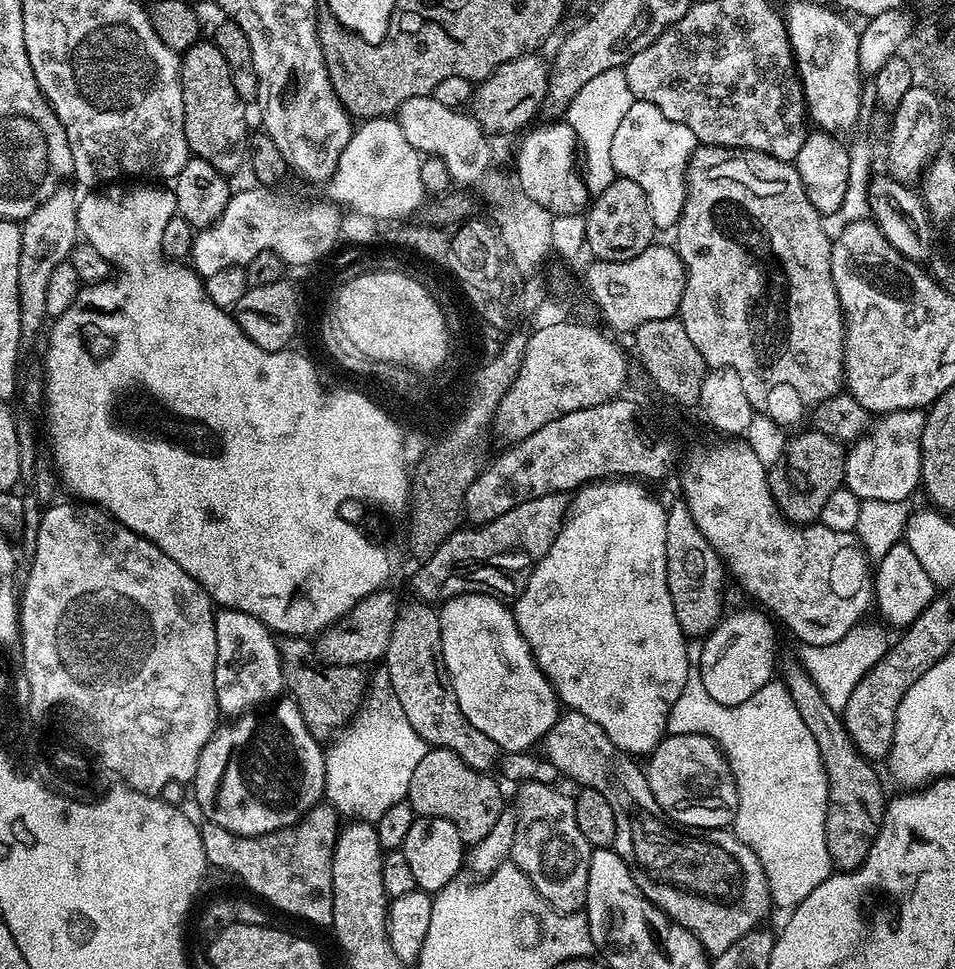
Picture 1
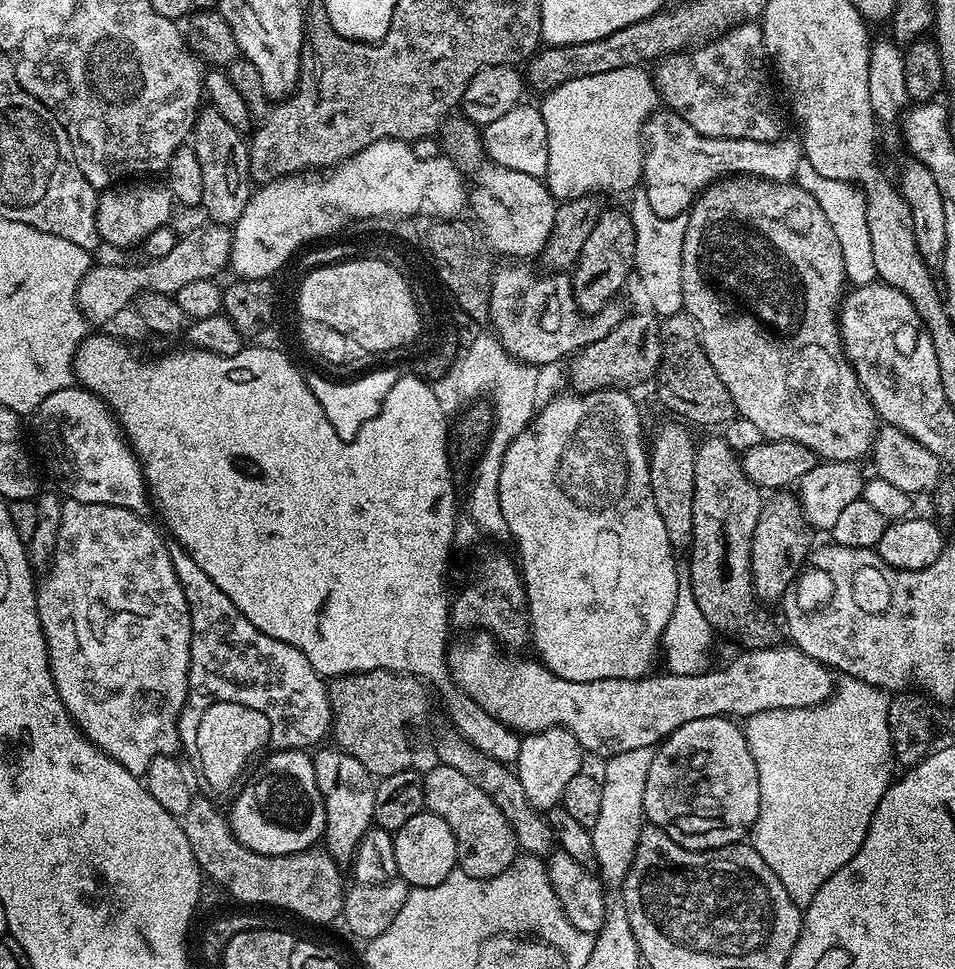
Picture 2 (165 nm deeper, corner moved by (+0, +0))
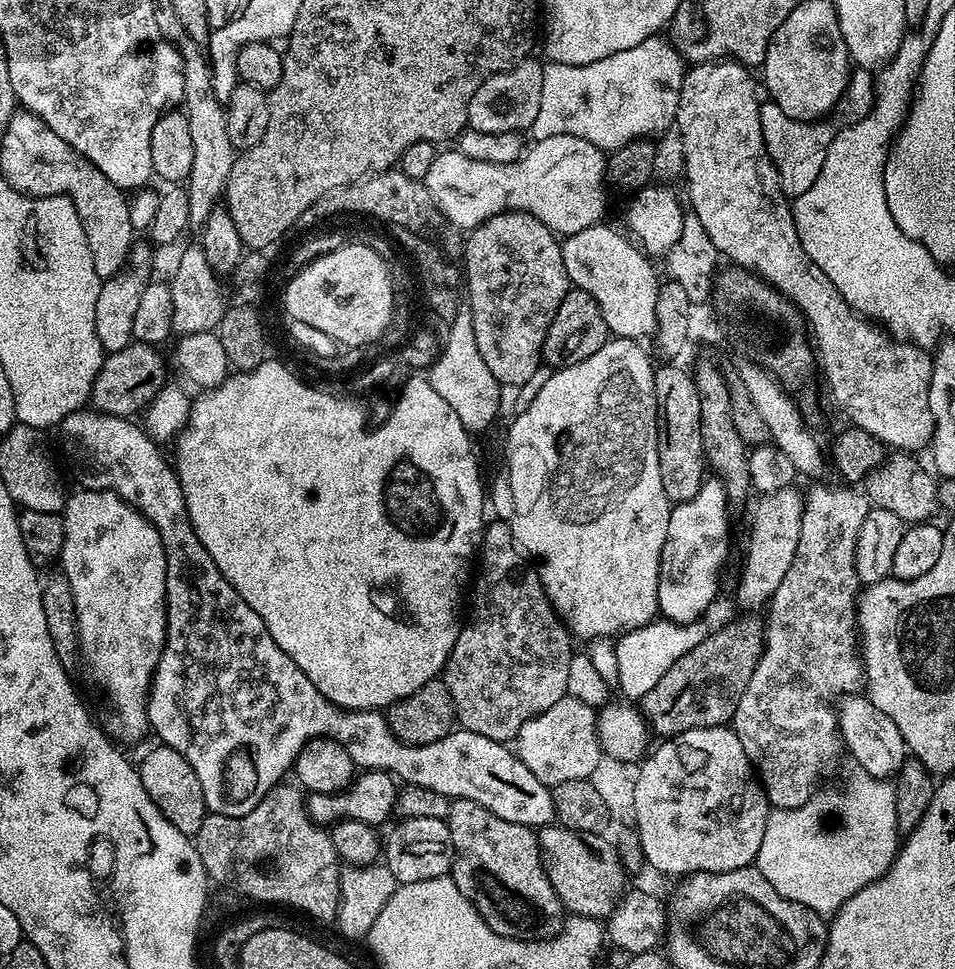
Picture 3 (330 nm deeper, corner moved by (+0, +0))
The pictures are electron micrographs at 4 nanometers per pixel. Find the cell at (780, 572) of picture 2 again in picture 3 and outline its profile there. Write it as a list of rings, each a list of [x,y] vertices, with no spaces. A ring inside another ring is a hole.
[[[740,614],[737,620],[729,622],[725,628],[709,631],[706,638],[702,638],[702,642],[698,642],[698,646],[694,646],[694,650],[690,650],[690,654],[682,654],[682,658],[678,658],[678,662],[674,662],[674,666],[670,666],[670,670],[666,670],[666,674],[662,674],[662,678],[658,682],[658,686],[654,686],[654,690],[650,690],[642,698],[642,715],[648,722],[648,727],[653,733],[657,732],[657,737],[667,738],[670,736],[677,736],[691,728],[718,728],[721,726],[731,725],[734,718],[734,710],[738,710],[738,702],[742,702],[742,694],[746,694],[746,686],[750,686],[750,678],[754,674],[754,670],[758,666],[758,658],[764,649],[764,630],[766,627],[765,621],[760,620],[759,615],[756,614]]]

